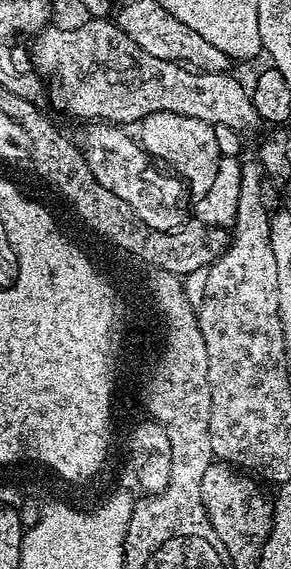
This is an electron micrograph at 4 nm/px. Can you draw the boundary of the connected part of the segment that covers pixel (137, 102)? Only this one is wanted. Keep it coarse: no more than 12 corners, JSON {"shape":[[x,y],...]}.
{"shape":[[109,19],[32,38],[73,117],[262,124],[250,90],[143,47]]}

